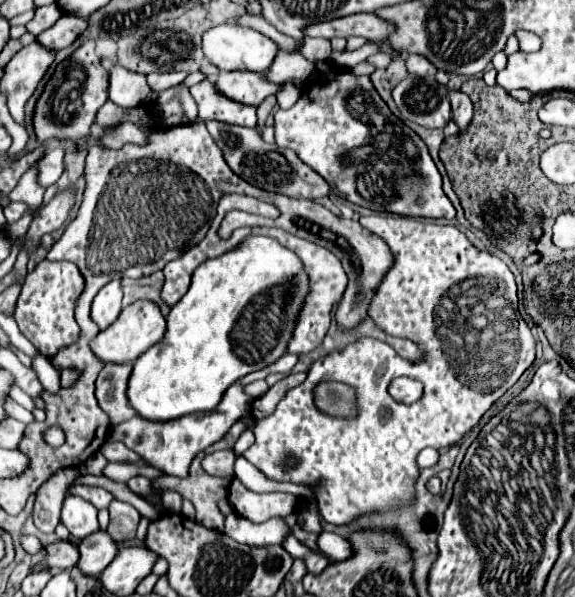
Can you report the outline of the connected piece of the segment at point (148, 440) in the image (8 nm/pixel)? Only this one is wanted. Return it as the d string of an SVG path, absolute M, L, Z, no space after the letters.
M233 383L225 391L225 395L223 395L219 407L215 407L215 411L183 415L183 419L175 419L171 423L151 423L149 419L139 419L139 415L137 415L125 423L113 425L109 439L121 439L129 449L139 453L147 463L165 471L167 475L187 477L193 457L199 451L203 451L205 447L219 441L235 421L239 421L241 417L251 413L251 403L253 403L253 397L249 397L245 393L243 385Z

